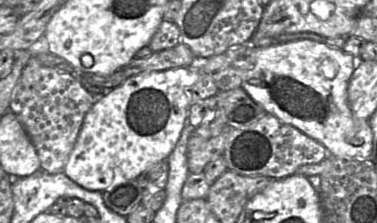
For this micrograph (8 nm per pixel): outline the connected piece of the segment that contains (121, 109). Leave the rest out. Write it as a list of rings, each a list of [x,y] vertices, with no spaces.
[[[200,64],[190,67],[151,71],[128,77],[121,85],[96,97],[87,112],[80,133],[64,167],[64,173],[81,187],[104,192],[132,179],[172,153],[188,122],[190,89],[201,78]]]

